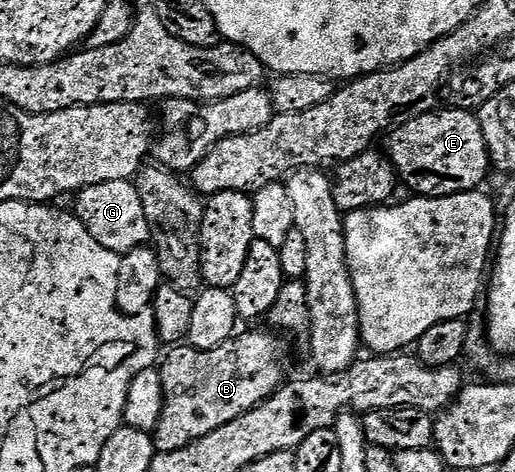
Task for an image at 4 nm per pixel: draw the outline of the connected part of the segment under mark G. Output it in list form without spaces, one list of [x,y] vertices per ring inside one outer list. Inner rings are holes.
[[[133,180],[87,185],[78,190],[73,201],[73,212],[78,222],[85,227],[88,235],[92,235],[92,239],[96,239],[96,243],[100,243],[100,247],[108,247],[108,251],[121,255],[143,248],[144,243],[150,241],[150,228],[142,220],[142,197]]]

